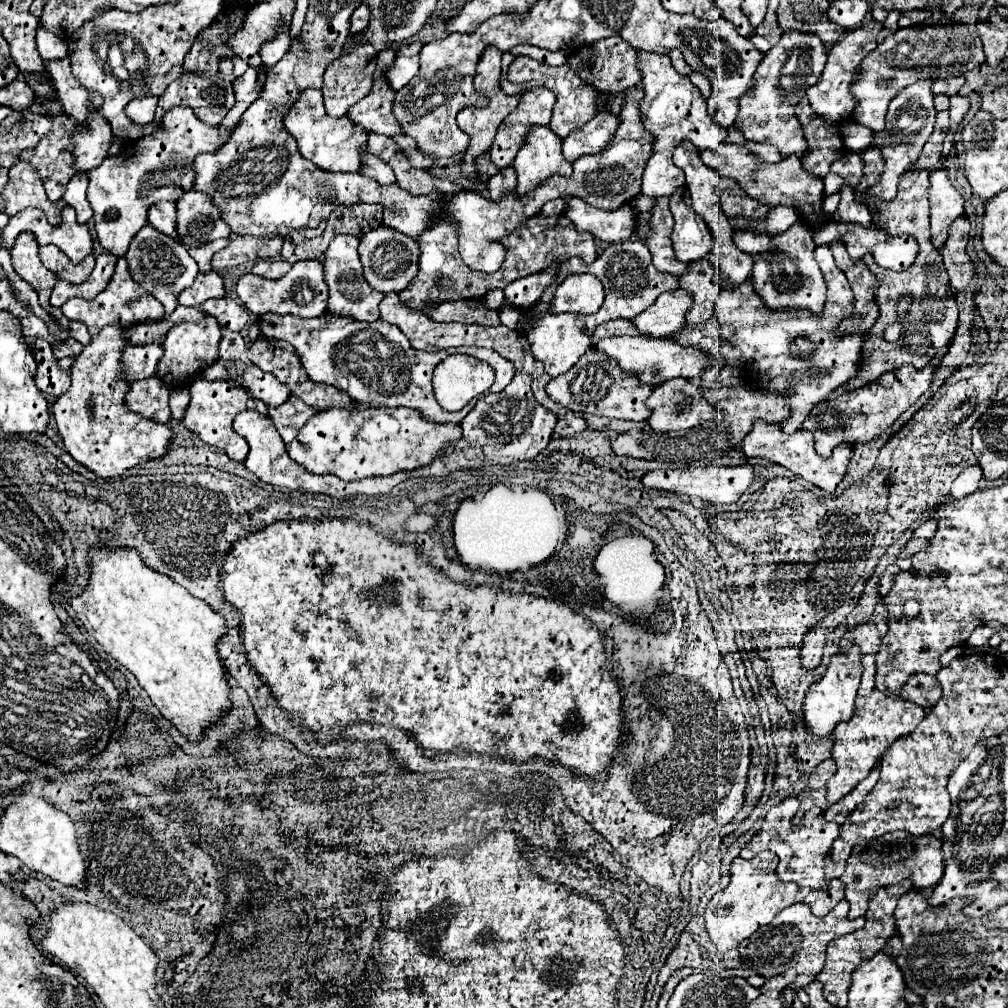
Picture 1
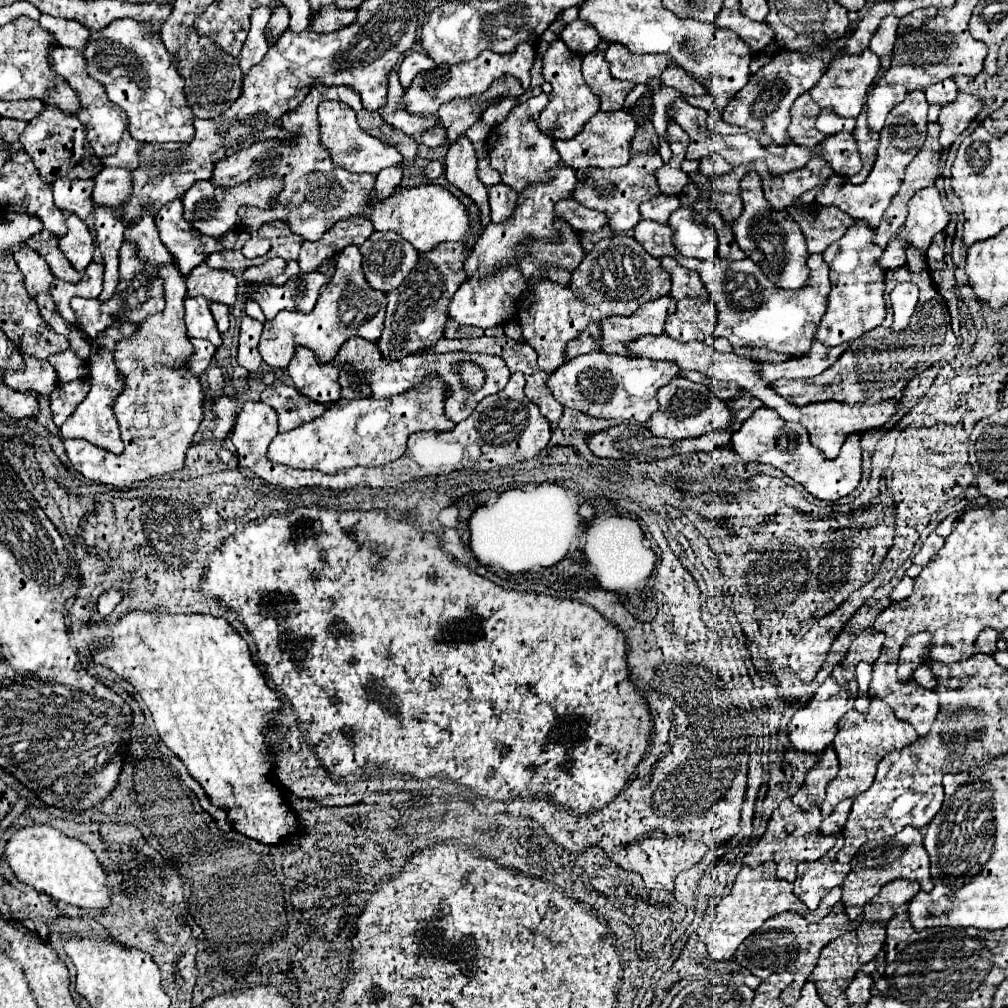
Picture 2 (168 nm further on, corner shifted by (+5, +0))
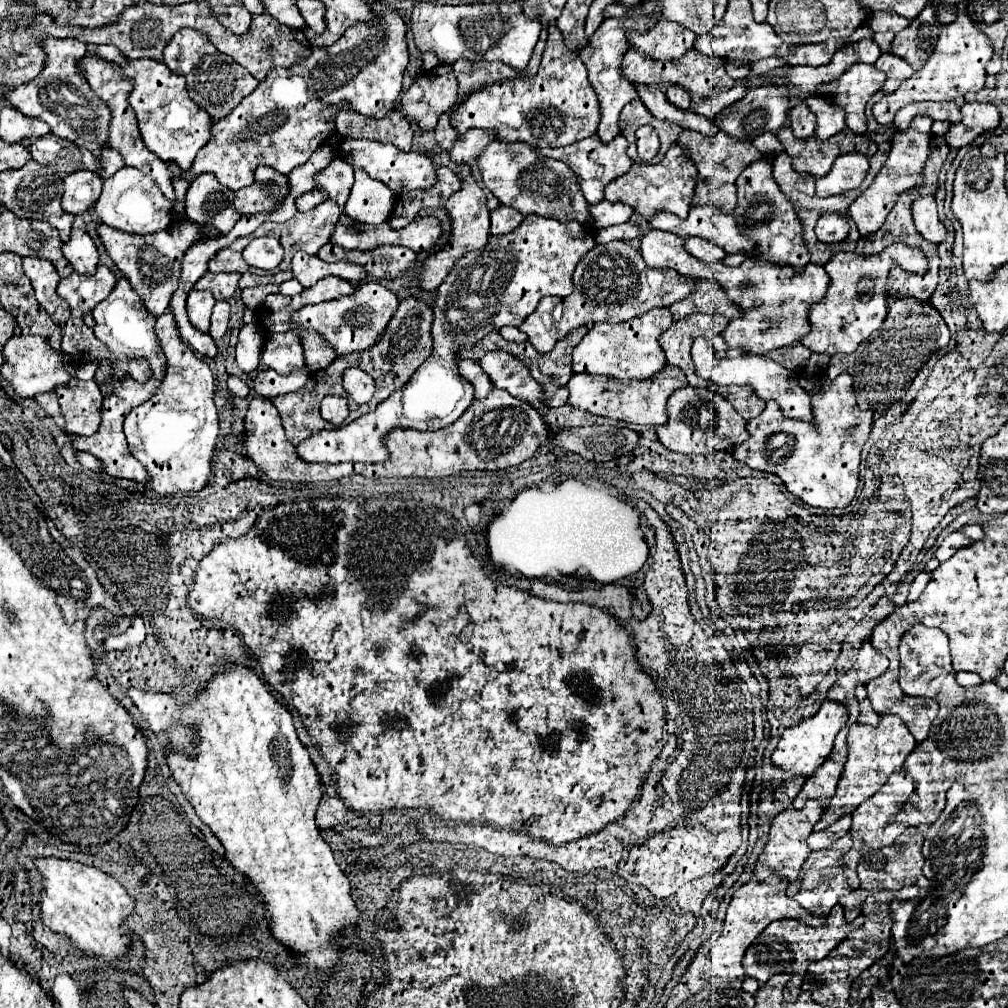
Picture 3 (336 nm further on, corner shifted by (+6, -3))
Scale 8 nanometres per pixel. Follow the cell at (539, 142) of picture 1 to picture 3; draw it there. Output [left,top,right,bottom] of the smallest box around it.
[295,215,595,463]

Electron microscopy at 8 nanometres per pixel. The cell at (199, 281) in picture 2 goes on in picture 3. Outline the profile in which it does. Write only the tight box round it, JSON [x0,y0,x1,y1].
[195,271,241,301]

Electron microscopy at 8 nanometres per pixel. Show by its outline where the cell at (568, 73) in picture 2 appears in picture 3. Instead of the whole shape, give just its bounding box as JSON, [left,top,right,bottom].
[451,23,601,147]

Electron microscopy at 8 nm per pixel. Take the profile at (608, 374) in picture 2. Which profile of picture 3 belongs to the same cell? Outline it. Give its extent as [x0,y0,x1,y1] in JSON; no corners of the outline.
[567,365,685,425]

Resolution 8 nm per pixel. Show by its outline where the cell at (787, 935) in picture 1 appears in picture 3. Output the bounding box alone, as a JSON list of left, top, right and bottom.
[743,905,863,983]

